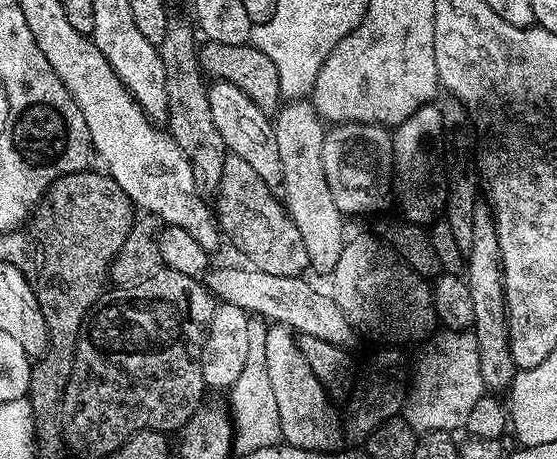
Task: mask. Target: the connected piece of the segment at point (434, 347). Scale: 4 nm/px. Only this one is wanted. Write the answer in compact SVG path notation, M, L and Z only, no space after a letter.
M443 328L426 341L418 353L418 362L412 369L412 380L408 385L404 416L415 433L451 432L461 430L476 399L487 392L484 375L480 375L480 351L478 338L473 332Z

